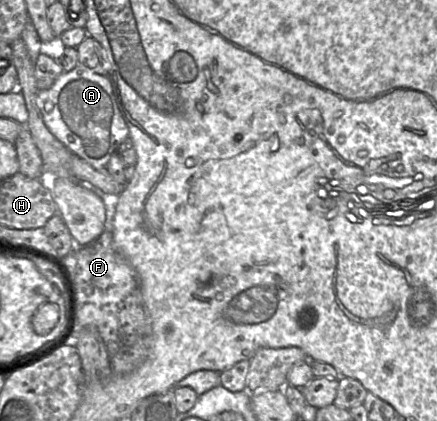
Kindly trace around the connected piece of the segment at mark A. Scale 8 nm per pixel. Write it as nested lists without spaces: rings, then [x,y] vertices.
[[[82,64],[63,72],[49,89],[39,91],[36,103],[49,131],[68,150],[95,168],[106,168],[111,155],[130,137],[111,80]]]

